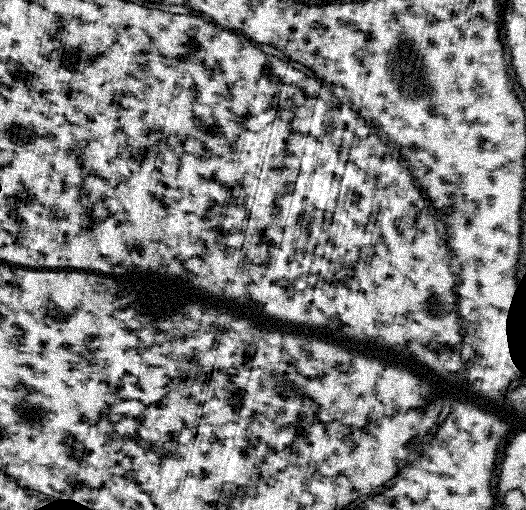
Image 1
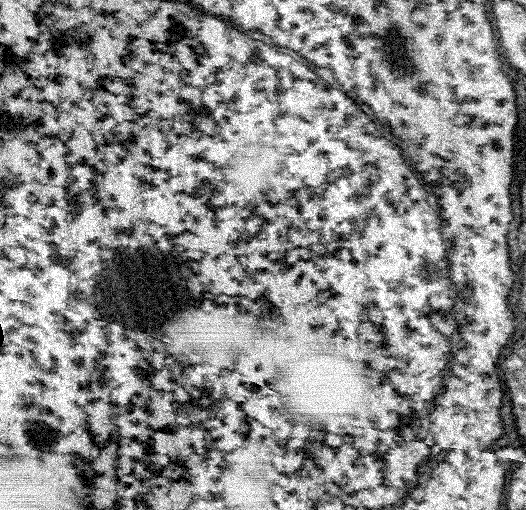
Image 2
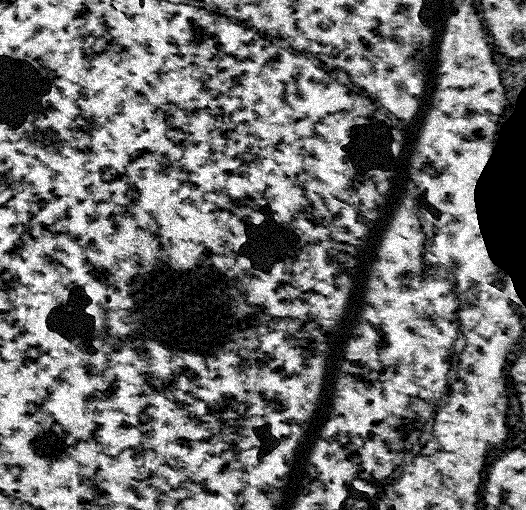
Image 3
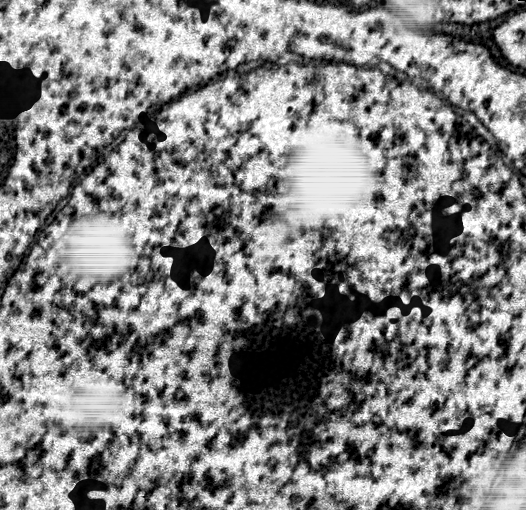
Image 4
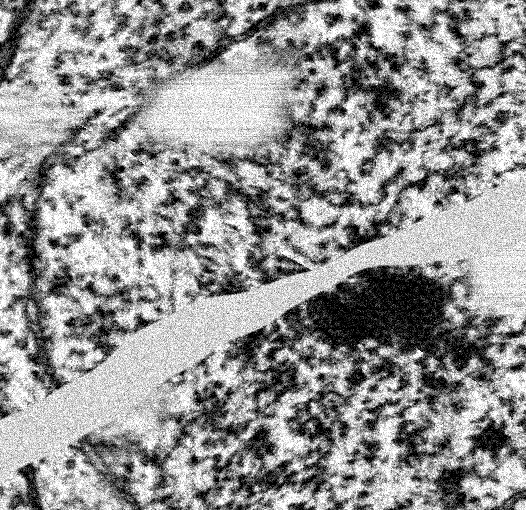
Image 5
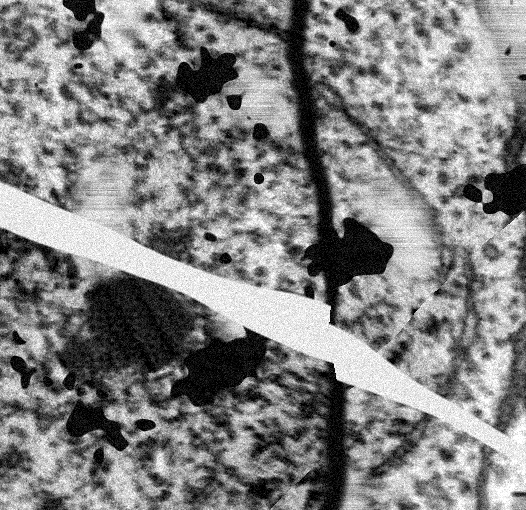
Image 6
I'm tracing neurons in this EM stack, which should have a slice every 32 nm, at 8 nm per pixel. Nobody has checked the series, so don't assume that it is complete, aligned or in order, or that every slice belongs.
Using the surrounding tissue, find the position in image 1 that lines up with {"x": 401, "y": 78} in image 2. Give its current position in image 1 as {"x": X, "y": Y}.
{"x": 411, "y": 98}

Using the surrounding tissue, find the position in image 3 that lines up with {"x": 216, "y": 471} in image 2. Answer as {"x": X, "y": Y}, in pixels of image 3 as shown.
{"x": 238, "y": 485}

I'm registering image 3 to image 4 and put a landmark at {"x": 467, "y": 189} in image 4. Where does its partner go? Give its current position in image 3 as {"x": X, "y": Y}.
{"x": 351, "y": 443}

